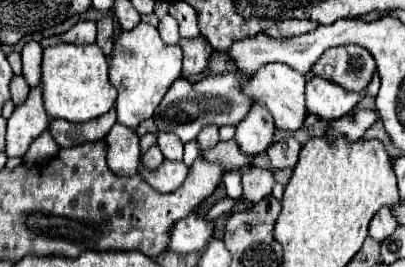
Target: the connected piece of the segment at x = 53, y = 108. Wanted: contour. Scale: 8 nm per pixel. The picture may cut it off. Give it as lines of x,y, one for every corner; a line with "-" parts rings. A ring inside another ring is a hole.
57,43
47,47
41,63
41,89
47,115
69,123
87,123
107,113
115,103
115,87
109,83
107,71
107,57
97,45

